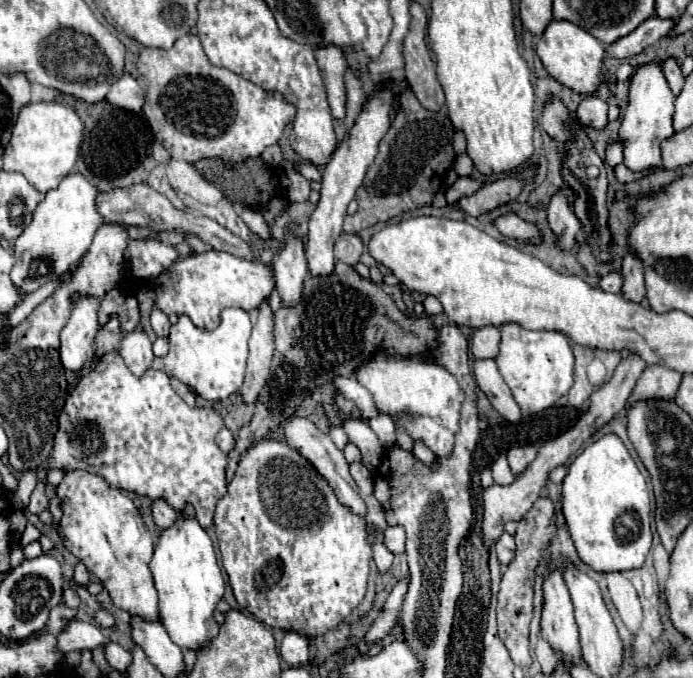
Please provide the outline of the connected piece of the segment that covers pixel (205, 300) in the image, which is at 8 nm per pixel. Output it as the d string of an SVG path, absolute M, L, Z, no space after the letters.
M219 250L189 254L187 258L173 262L169 270L165 270L153 280L157 308L167 316L185 314L195 326L203 330L213 330L217 326L219 312L223 308L241 308L247 312L255 310L263 298L269 298L273 286L273 270L261 260L247 262Z

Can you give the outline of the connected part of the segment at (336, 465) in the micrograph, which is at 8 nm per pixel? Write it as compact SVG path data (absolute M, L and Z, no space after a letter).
M291 416L289 422L285 424L285 432L283 432L283 434L285 434L285 444L289 444L291 448L295 448L305 460L309 460L309 462L315 466L315 470L329 482L329 486L333 488L337 500L339 500L345 508L349 508L353 514L365 518L365 516L367 516L367 504L365 504L365 500L361 498L359 486L357 486L357 482L353 480L353 476L351 476L351 472L349 472L349 464L347 464L347 460L345 460L345 456L343 456L343 450L339 450L339 448L333 444L333 440L331 440L323 430L319 430L311 420L301 418L301 416Z

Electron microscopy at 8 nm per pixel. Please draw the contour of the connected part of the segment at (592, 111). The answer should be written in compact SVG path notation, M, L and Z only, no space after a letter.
M591 96L591 98L585 98L581 104L579 104L579 108L577 108L577 118L579 118L579 122L583 124L583 126L591 126L591 128L597 128L597 130L601 130L601 128L605 128L607 126L607 102L605 100L601 100L601 98L595 98L595 96Z

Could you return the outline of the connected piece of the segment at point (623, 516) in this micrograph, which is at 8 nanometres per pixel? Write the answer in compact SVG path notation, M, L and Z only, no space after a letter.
M603 434L601 438L591 442L581 454L575 456L575 460L567 468L561 498L563 498L561 506L563 506L569 534L579 552L579 558L585 564L589 564L597 572L613 572L613 570L623 572L623 570L641 568L651 548L649 492L647 492L647 482L643 474L639 472L635 460L631 458L629 450L625 448L625 444L617 434Z

